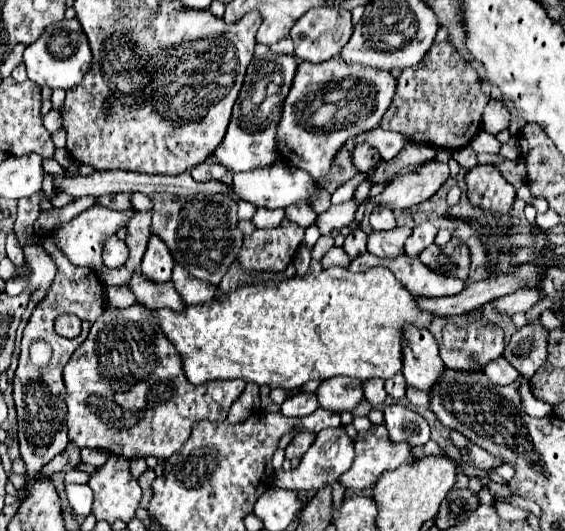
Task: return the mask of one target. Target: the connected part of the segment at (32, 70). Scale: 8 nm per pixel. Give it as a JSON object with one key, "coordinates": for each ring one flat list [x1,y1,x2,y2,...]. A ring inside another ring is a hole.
{"coordinates":[[76,18,62,20,60,28,46,28,44,34,36,42,32,42,24,52,28,78,38,86,50,86,52,90,56,88,70,90,76,84,80,84,90,68,90,62,92,62,92,52,88,46,88,38,82,32]]}

